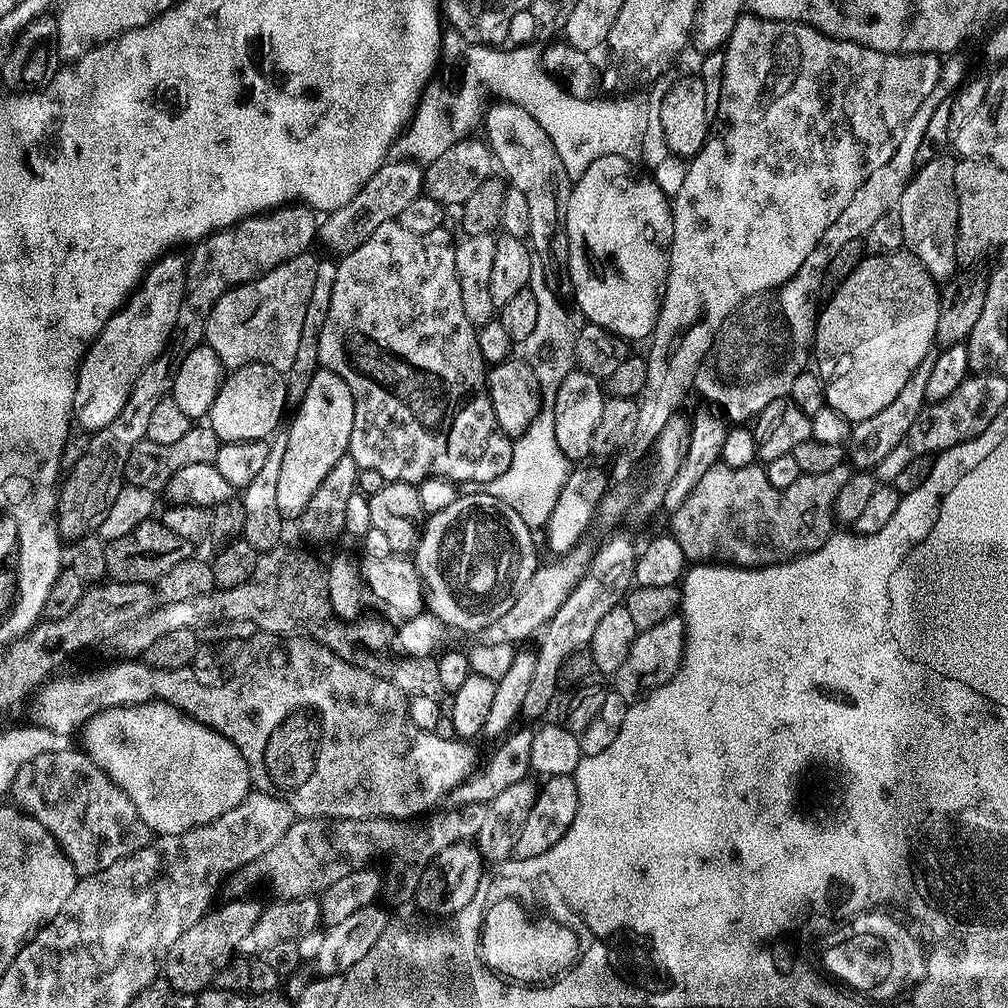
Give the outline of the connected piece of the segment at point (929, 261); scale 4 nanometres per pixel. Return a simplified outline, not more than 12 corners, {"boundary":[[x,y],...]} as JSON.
{"boundary":[[919,165],[895,207],[903,247],[937,282],[958,272],[956,165]]}

